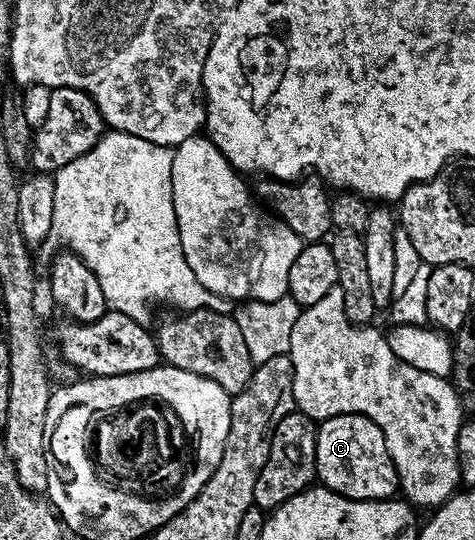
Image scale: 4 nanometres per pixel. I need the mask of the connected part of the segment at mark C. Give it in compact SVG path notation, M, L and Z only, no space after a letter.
M339 414L319 423L316 432L316 472L327 489L341 494L343 498L362 502L388 500L398 490L396 469L390 460L382 428L361 414Z

